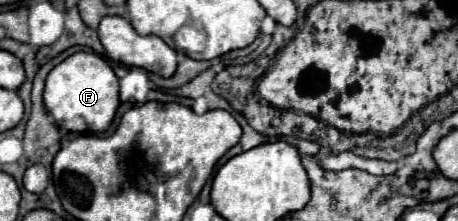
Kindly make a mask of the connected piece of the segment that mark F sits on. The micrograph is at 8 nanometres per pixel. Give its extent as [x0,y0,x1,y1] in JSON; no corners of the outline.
[44,52,118,132]

